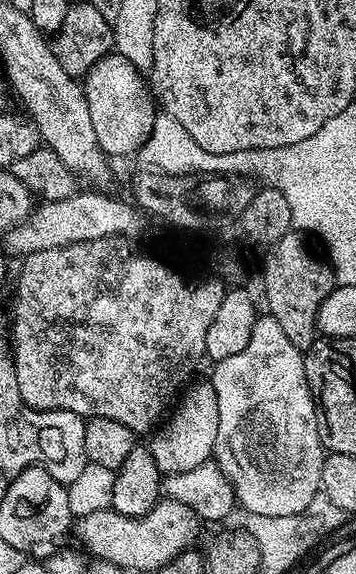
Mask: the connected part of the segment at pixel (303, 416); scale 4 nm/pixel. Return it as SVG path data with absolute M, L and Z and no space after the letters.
M265 312L258 317L247 348L236 356L227 356L227 360L216 363L212 369L211 381L219 404L219 426L257 426L257 434L265 434L265 438L257 438L257 442L273 442L273 454L257 454L257 458L269 458L269 462L273 462L273 502L253 502L253 506L265 510L263 516L293 516L305 512L312 498L321 490L321 473L327 451L319 436L317 404L307 384L304 353L287 340L279 320Z

